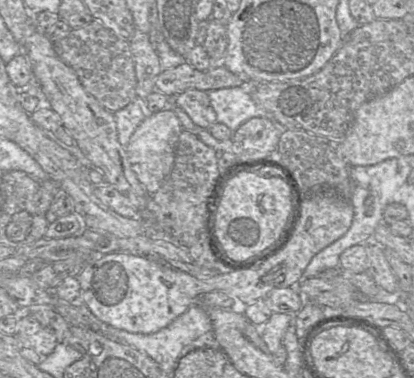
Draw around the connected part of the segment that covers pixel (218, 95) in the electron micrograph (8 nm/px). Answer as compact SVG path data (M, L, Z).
M246 84L245 87L229 87L207 91L216 113L217 122L226 125L234 132L247 120L262 117L272 121L282 134L287 128L277 122L271 112L257 105L252 99L250 89L254 85Z

